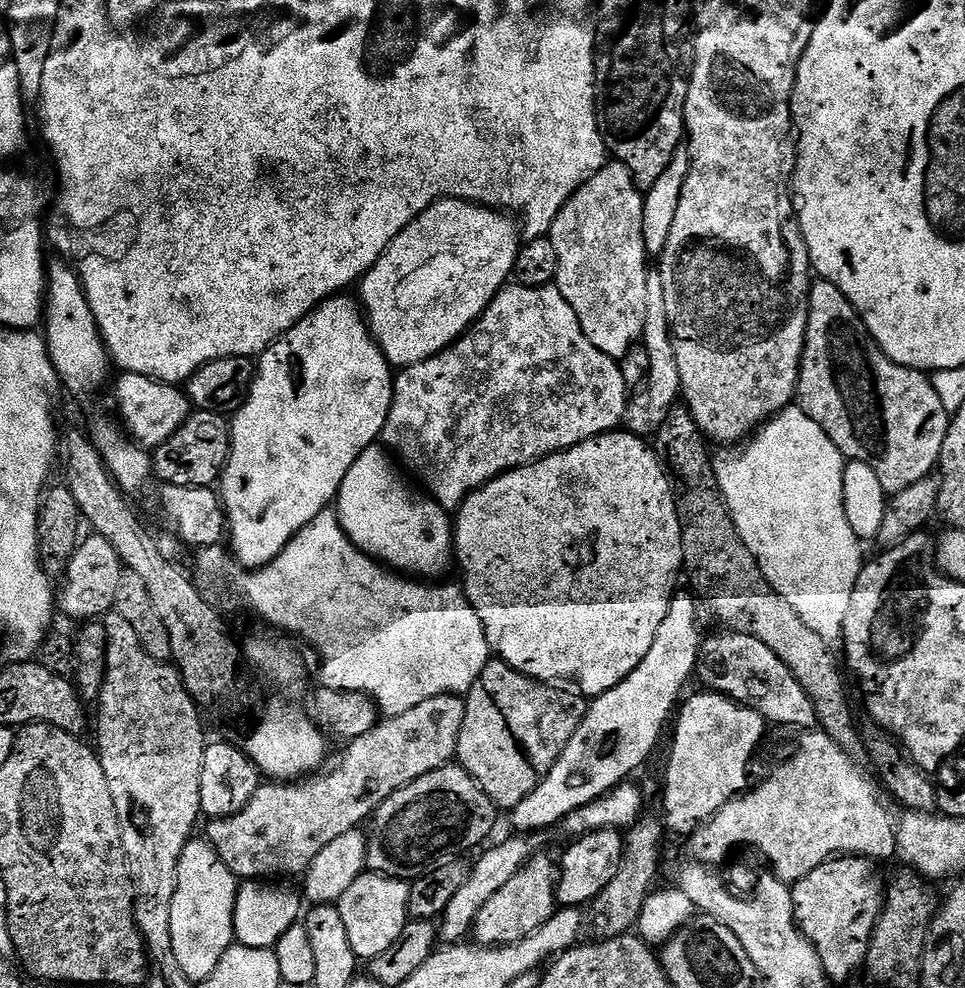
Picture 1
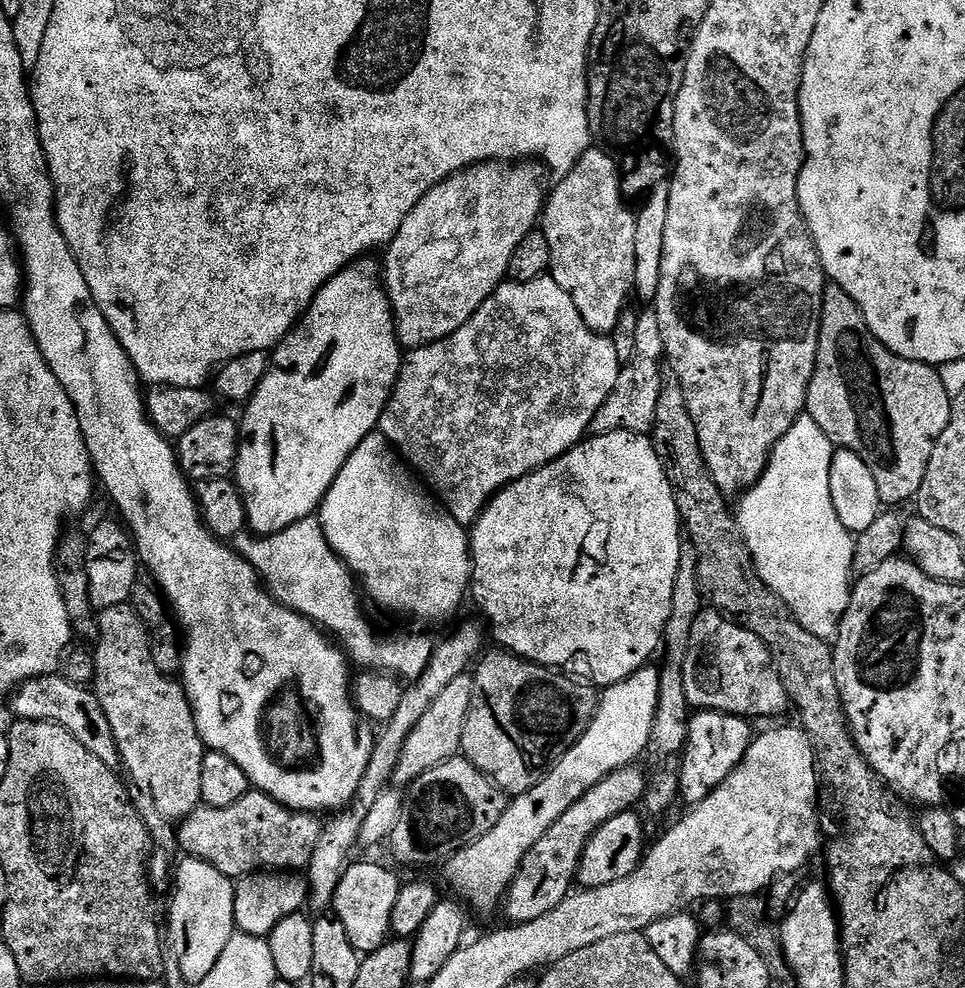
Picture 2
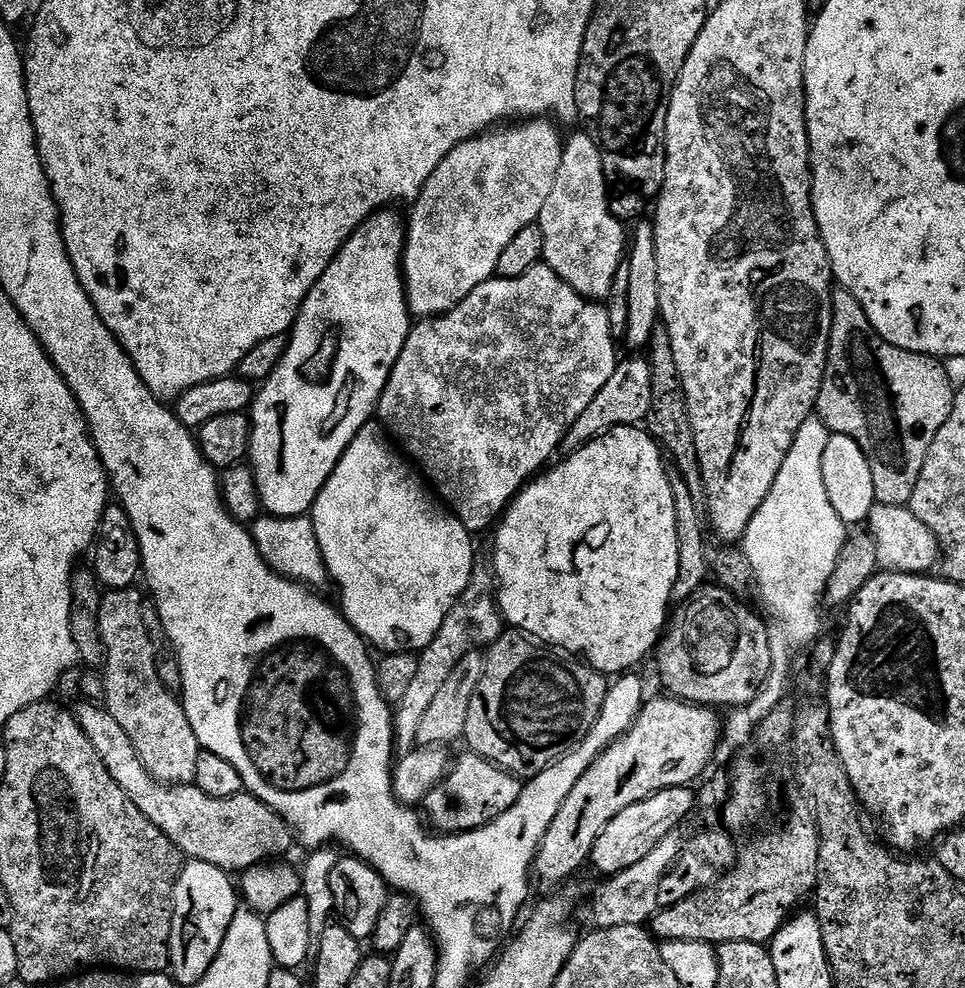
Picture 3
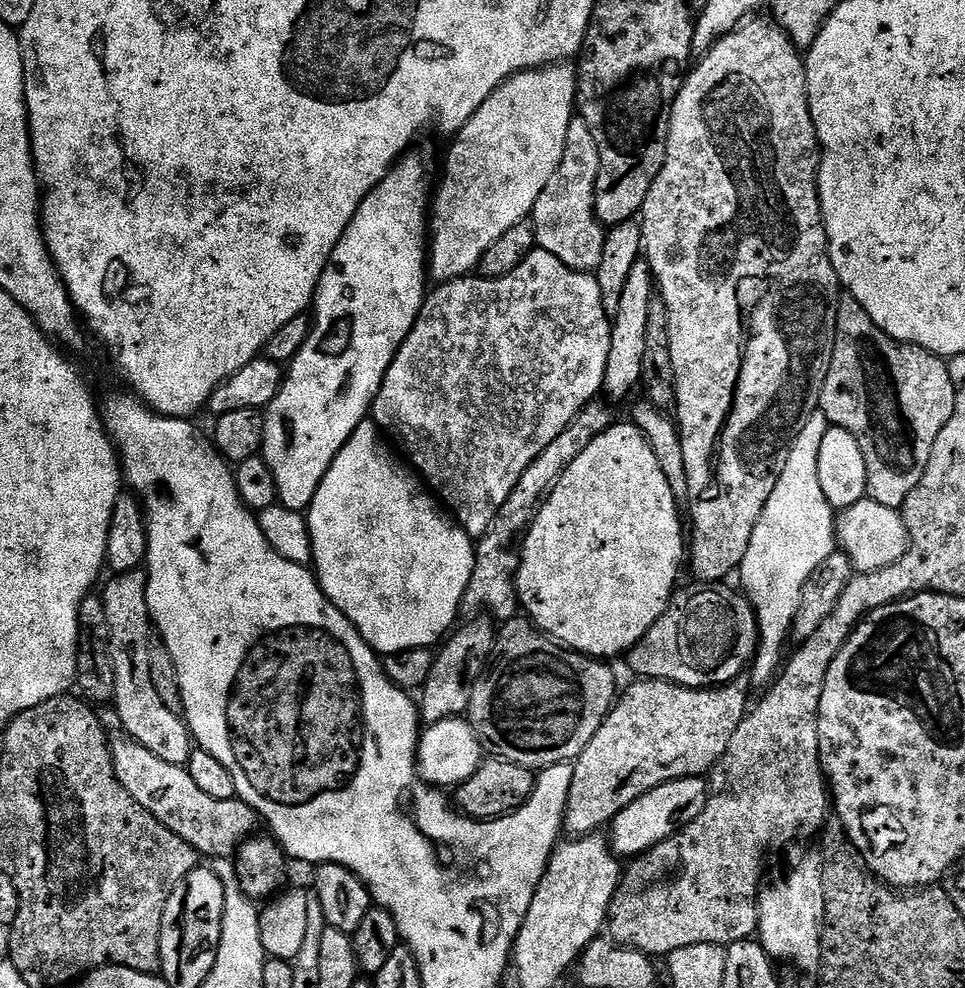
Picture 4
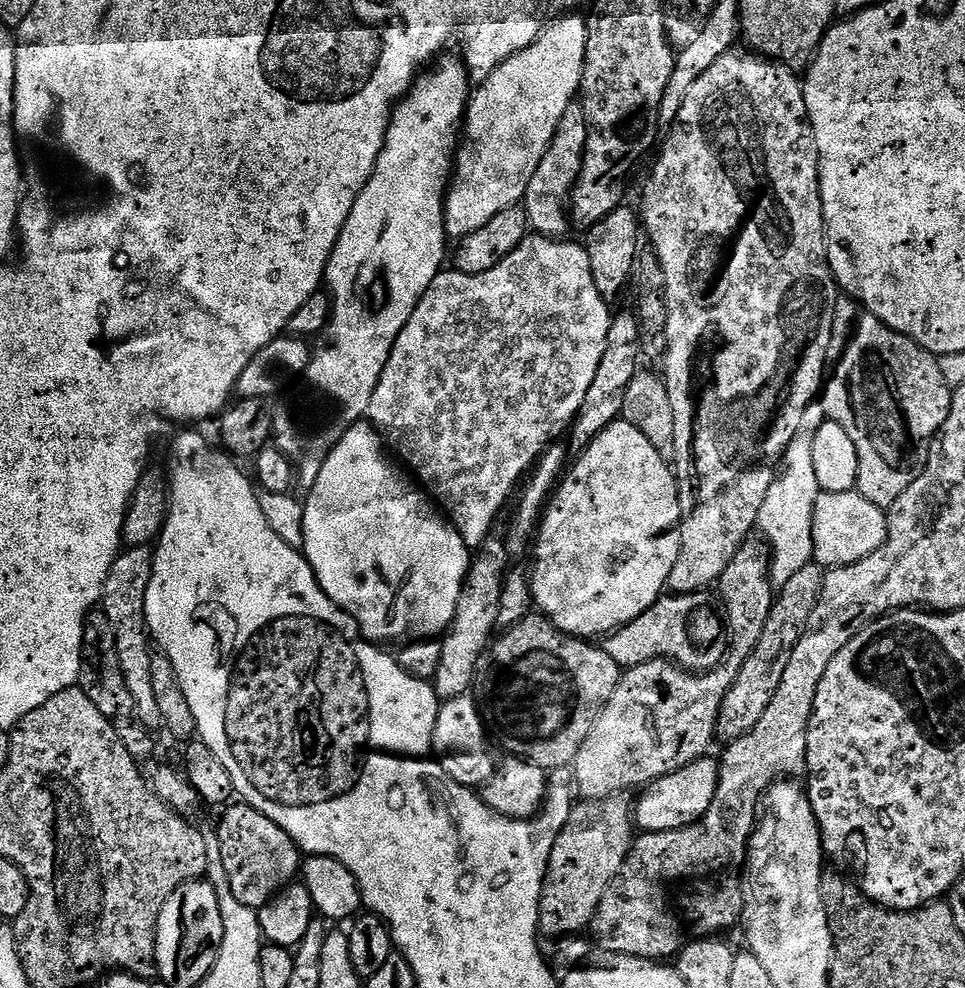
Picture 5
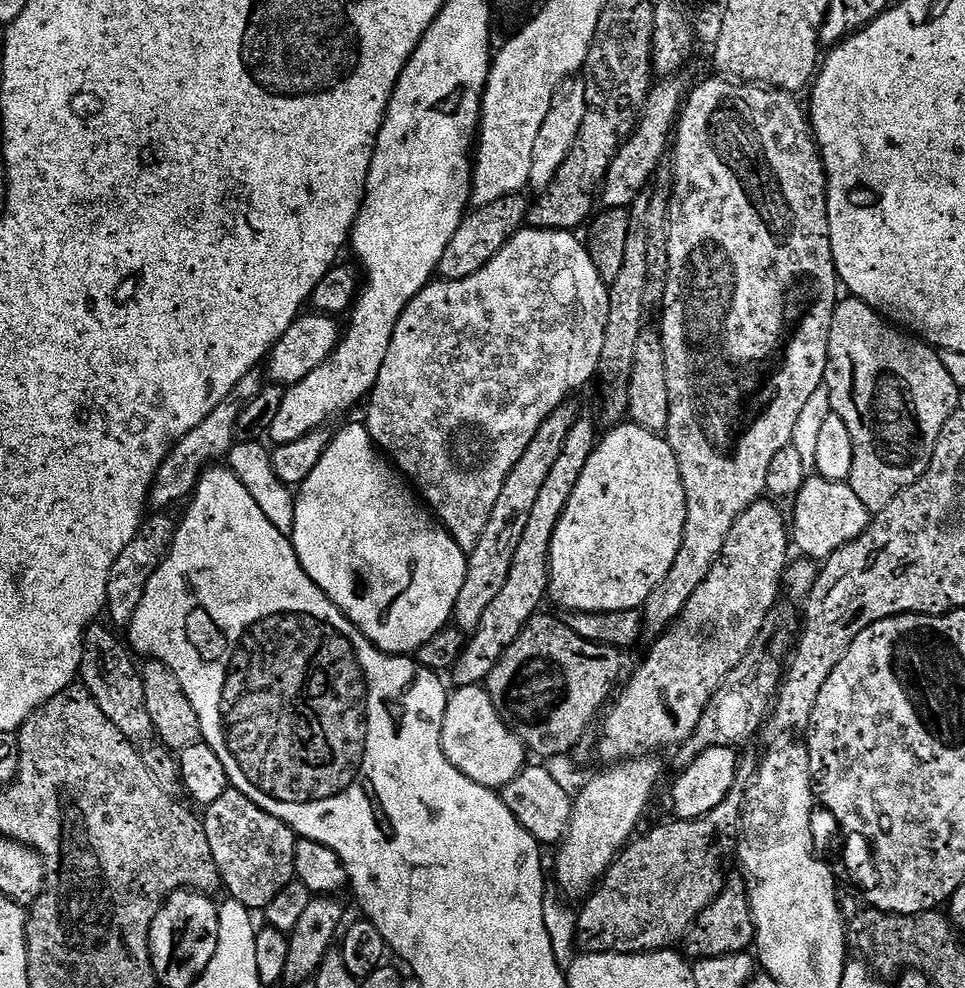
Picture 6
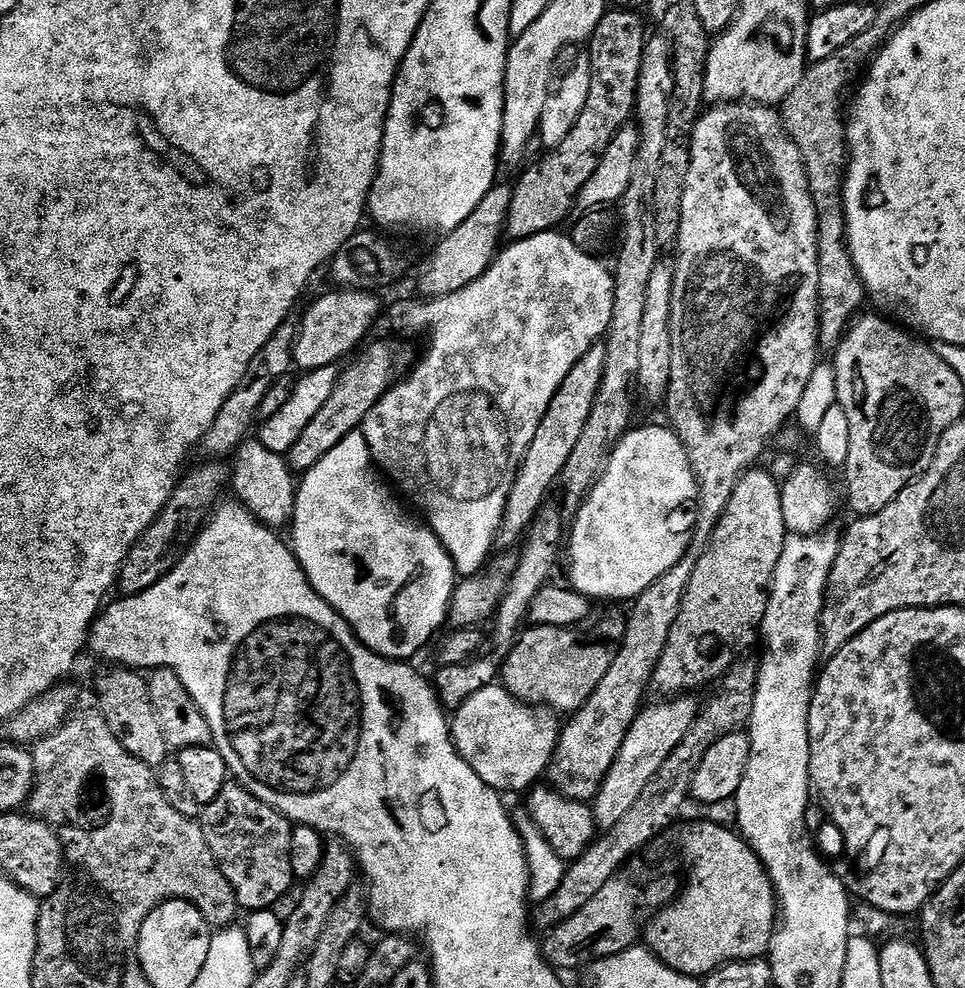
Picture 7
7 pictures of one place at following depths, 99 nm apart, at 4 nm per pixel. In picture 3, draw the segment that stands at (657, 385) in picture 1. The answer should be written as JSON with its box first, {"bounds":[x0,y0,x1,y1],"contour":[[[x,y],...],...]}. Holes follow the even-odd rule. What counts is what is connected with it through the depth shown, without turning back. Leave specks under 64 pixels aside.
{"bounds":[562,354,650,454],"contour":[[[636,354],[633,360],[621,359],[617,363],[614,374],[610,374],[610,382],[598,390],[594,402],[582,410],[578,422],[570,426],[564,436],[562,445],[565,453],[571,454],[586,446],[590,441],[598,439],[612,428],[640,426],[647,421],[650,410],[650,366],[643,355]]]}

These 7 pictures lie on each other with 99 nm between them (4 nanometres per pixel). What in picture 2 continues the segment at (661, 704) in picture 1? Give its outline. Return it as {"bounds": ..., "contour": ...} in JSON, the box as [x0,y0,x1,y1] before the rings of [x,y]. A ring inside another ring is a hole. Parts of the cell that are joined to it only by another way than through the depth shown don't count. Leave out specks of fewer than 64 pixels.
{"bounds":[443,667,662,912],"contour":[[[652,667],[639,668],[630,674],[630,678],[603,689],[594,718],[576,745],[561,756],[533,788],[509,803],[506,814],[498,818],[494,830],[448,857],[443,865],[444,876],[470,907],[480,912],[492,912],[495,908],[497,911],[520,869],[522,858],[526,858],[534,842],[538,842],[538,838],[542,838],[542,834],[546,834],[546,830],[550,830],[550,826],[554,826],[586,790],[602,782],[611,772],[633,765],[640,755],[645,755],[654,714],[658,710],[662,675],[659,667]]]}

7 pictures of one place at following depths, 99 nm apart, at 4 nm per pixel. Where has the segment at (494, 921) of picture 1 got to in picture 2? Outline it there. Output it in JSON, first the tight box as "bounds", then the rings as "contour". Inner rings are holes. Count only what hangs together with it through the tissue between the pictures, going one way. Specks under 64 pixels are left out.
{"bounds":[502,766,646,924],"contour":[[[640,766],[619,768],[586,790],[586,794],[582,794],[582,798],[578,798],[578,802],[574,802],[574,806],[570,806],[570,810],[566,810],[566,814],[562,814],[562,818],[558,818],[558,822],[554,822],[554,826],[550,826],[542,838],[538,838],[538,842],[534,842],[526,858],[522,858],[520,869],[509,884],[502,901],[502,912],[509,916],[512,924],[534,922],[534,918],[550,914],[550,910],[554,910],[554,906],[558,906],[558,902],[562,902],[573,891],[580,871],[580,859],[589,838],[607,820],[635,809],[643,801],[646,772],[638,767]]]}

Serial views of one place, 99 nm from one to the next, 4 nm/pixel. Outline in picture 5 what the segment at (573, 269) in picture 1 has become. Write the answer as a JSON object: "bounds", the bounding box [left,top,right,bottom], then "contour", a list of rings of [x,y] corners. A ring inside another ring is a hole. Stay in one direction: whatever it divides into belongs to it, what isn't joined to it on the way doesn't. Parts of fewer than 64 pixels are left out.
{"bounds":[522,102,588,238],"contour":[[[574,102],[562,116],[562,122],[558,124],[558,130],[554,134],[554,142],[550,150],[546,150],[542,166],[538,166],[538,170],[534,172],[534,178],[530,180],[530,186],[522,201],[533,233],[553,238],[569,235],[567,232],[568,228],[570,229],[570,201],[582,170],[587,141],[588,123],[584,105]]]}

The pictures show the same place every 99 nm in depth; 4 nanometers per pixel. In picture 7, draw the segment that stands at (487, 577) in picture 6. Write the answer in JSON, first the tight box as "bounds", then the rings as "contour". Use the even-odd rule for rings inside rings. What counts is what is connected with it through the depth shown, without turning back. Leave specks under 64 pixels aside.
{"bounds":[495,342,606,550],"contour":[[[597,342],[592,349],[566,374],[562,386],[554,394],[542,422],[538,422],[538,430],[534,434],[534,442],[526,450],[516,471],[514,486],[510,486],[510,494],[506,498],[506,510],[502,514],[500,529],[496,535],[495,547],[500,550],[513,549],[525,536],[528,529],[536,521],[537,514],[549,499],[548,491],[563,477],[566,462],[570,462],[570,454],[582,435],[586,426],[586,418],[590,418],[590,410],[594,408],[594,398],[598,398],[598,386],[602,386],[602,374],[606,370],[606,350],[603,343]]]}

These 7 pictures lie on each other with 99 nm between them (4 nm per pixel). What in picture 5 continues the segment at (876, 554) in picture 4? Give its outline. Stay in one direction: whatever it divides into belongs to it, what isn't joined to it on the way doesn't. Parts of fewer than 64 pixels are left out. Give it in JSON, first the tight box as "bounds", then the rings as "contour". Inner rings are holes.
{"bounds":[812,490,888,570],"contour":[[[858,490],[851,492],[821,492],[816,500],[812,519],[814,550],[812,559],[825,570],[850,566],[870,558],[888,540],[888,517],[885,509],[874,506]]]}

